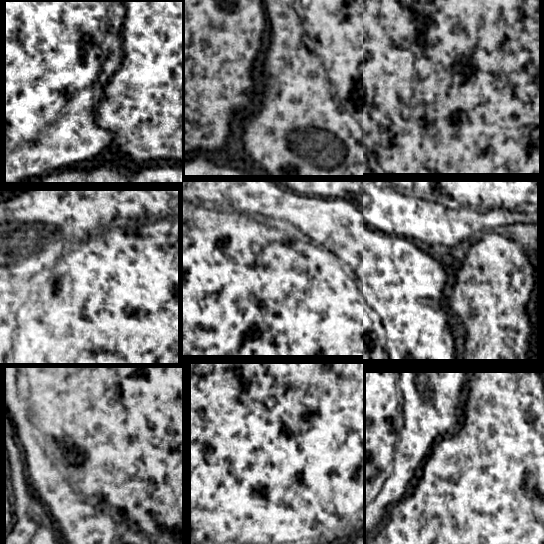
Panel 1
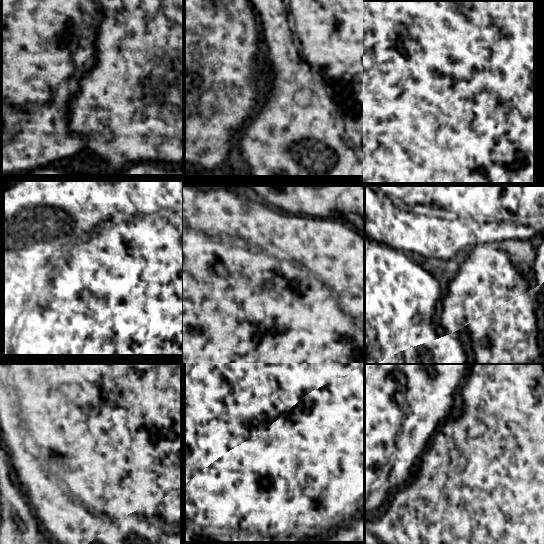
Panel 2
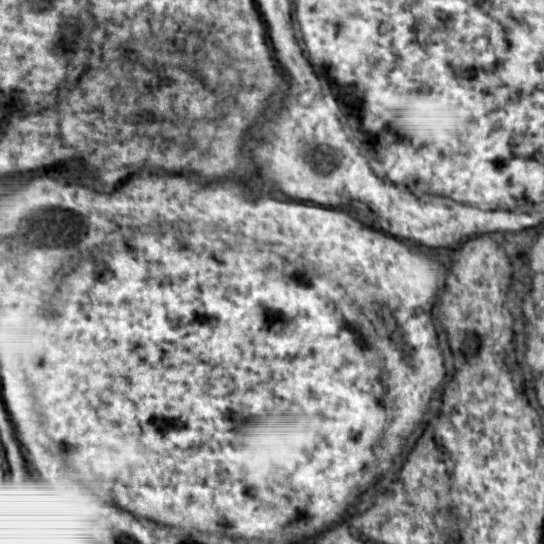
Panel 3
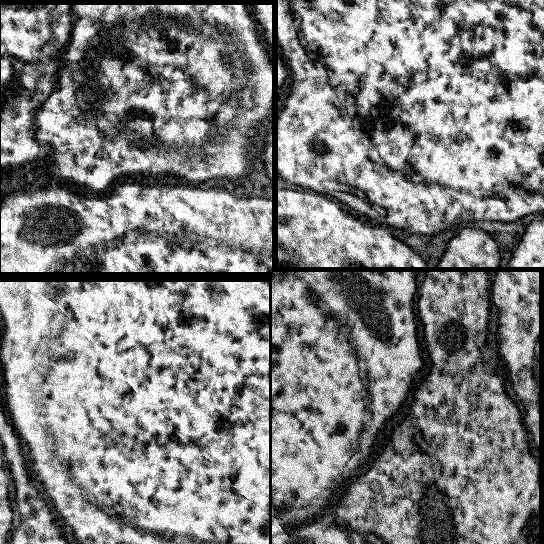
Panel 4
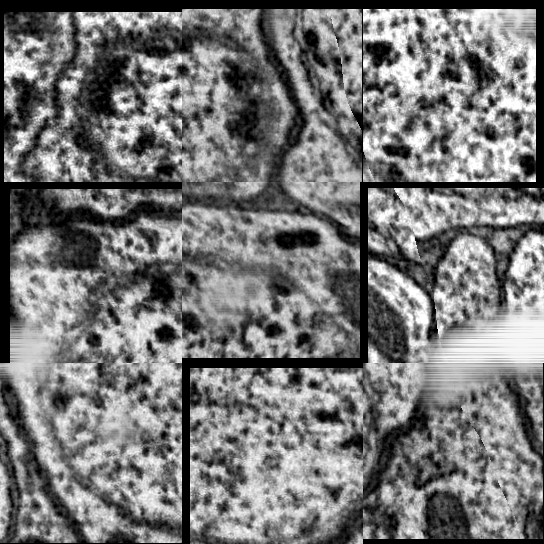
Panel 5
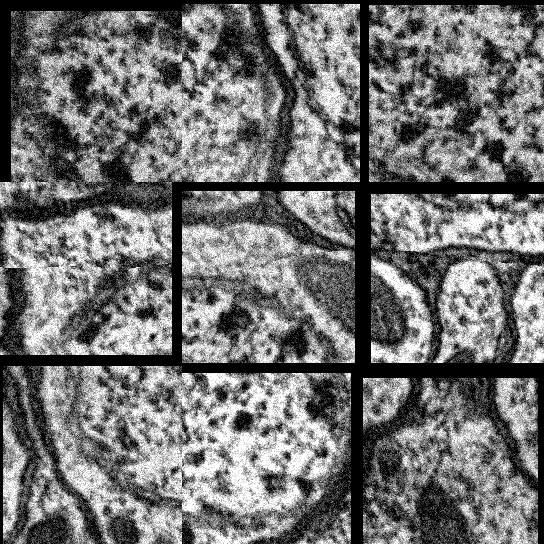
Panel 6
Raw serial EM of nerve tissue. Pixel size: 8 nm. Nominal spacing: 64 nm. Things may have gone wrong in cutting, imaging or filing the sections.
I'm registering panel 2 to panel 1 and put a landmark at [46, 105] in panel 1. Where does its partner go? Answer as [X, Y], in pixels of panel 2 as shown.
[34, 100]

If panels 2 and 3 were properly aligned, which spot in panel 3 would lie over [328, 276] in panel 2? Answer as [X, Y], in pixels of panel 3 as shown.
[336, 265]

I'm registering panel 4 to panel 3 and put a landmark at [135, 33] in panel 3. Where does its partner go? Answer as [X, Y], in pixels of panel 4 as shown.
[127, 30]

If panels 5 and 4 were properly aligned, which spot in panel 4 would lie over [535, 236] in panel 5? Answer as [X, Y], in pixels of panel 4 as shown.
[532, 231]

